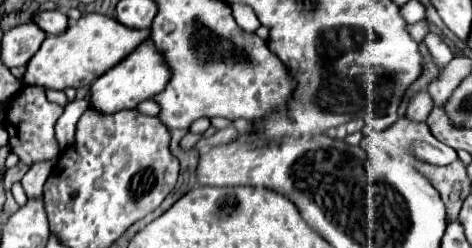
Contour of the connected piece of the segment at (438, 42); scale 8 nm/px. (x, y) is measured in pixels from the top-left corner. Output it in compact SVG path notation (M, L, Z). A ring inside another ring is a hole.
M428 33L426 38L424 38L424 42L426 42L432 58L434 58L440 66L446 66L446 64L454 58L454 54L452 54L452 50L448 48L448 44L445 44L437 34Z

